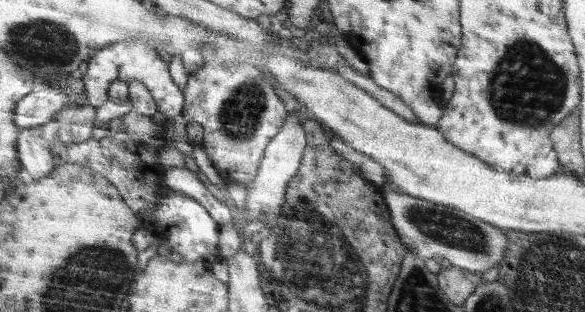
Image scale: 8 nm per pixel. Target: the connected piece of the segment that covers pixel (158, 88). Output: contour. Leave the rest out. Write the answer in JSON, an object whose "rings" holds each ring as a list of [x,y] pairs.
{"rings":[[[122,41],[115,45],[108,45],[90,59],[88,70],[83,75],[82,80],[86,83],[88,91],[88,100],[95,107],[100,108],[110,100],[110,89],[114,81],[124,79],[125,81],[139,80],[154,97],[158,107],[158,117],[166,121],[170,117],[176,115],[184,115],[185,93],[183,93],[178,85],[169,75],[168,64],[157,55],[157,51],[153,46],[147,45],[140,41]]]}

